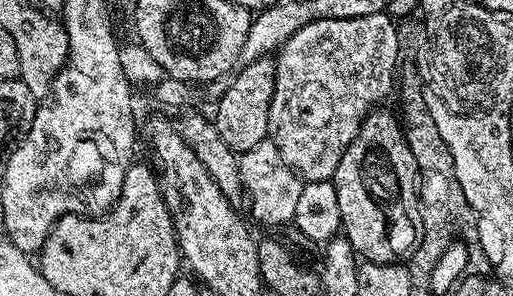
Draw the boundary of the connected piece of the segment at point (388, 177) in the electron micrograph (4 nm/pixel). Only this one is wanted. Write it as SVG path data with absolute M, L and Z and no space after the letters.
M373 110L365 117L361 126L357 131L353 141L350 142L348 149L342 154L341 161L339 162L334 177L334 183L336 185L338 196L338 210L340 211L340 226L343 235L348 237L350 243L352 243L352 250L356 253L357 257L363 258L369 264L395 264L403 261L406 258L413 255L414 249L417 247L418 241L422 235L423 220L420 217L420 193L418 191L418 179L415 166L414 155L411 154L410 146L407 145L407 138L404 136L404 130L401 125L401 121L391 116L388 112L380 112L382 110Z

